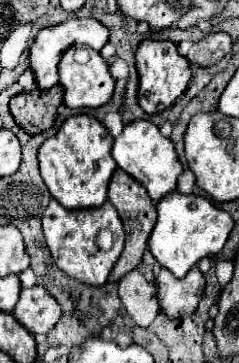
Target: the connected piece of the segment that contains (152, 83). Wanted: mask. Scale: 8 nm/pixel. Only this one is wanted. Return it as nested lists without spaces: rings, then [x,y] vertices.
[[[144,40],[136,50],[136,68],[140,76],[138,84],[138,104],[146,114],[160,114],[168,110],[176,98],[180,98],[192,78],[190,62],[178,54],[176,44],[170,40]]]

